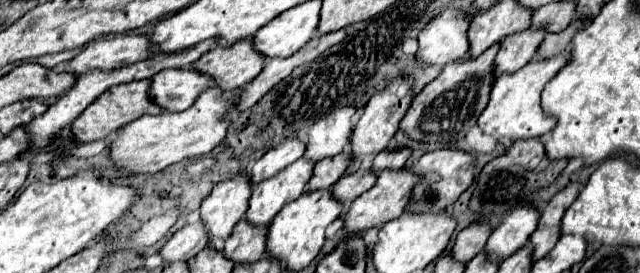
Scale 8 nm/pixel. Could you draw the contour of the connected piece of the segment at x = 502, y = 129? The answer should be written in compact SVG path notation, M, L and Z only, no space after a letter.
M558 54L552 58L534 58L518 72L498 76L490 92L490 104L478 118L478 126L484 130L484 134L492 136L494 140L502 138L520 140L520 138L538 138L548 134L556 126L556 118L542 110L540 92L544 90L546 82L550 82L554 74L568 64L568 60L570 60L568 54Z

